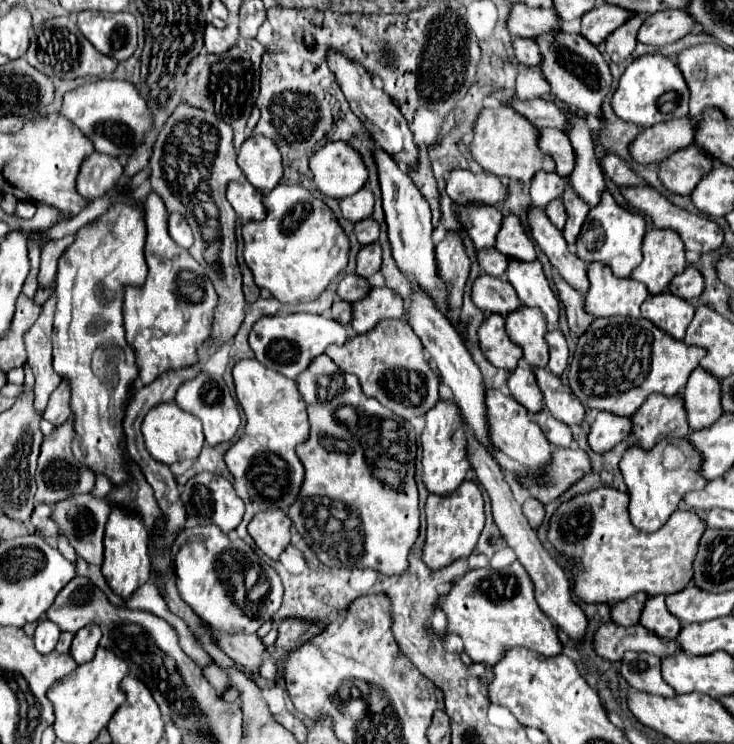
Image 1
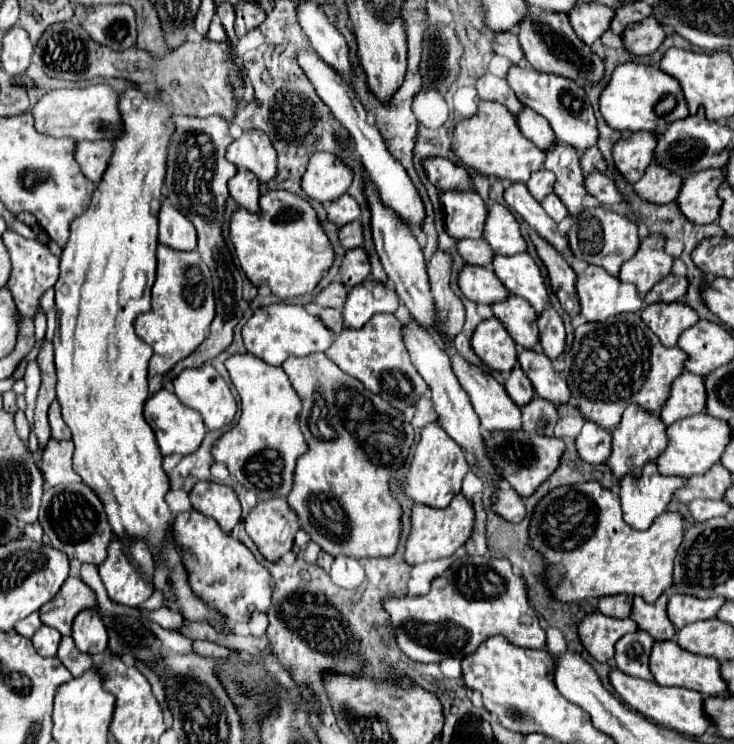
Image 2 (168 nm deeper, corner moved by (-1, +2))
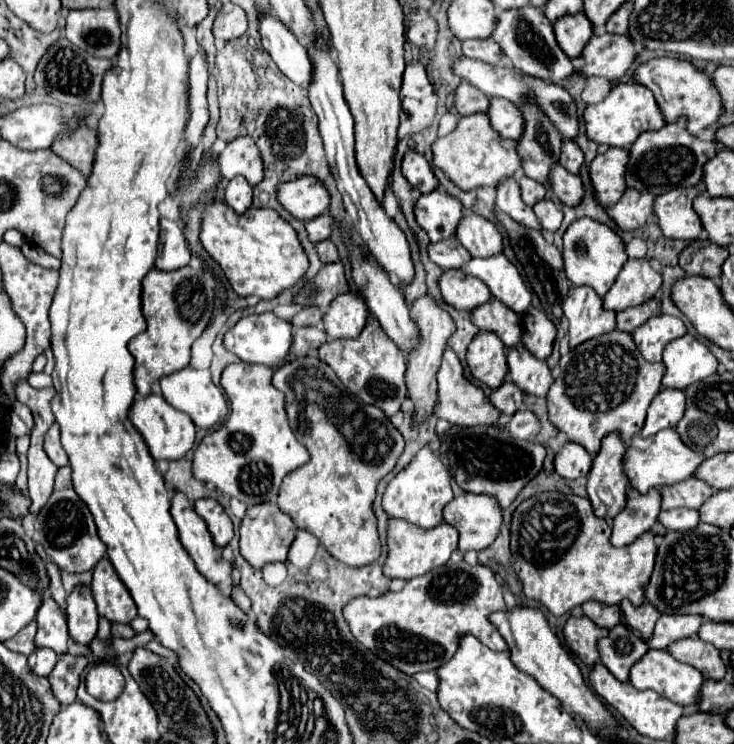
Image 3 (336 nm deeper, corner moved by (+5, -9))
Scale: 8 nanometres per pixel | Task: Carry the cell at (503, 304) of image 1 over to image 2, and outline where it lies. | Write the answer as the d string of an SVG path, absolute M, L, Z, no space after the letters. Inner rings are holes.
M466 264L458 272L458 286L462 294L476 304L494 304L506 300L506 286L494 276L494 270L488 266L470 266Z

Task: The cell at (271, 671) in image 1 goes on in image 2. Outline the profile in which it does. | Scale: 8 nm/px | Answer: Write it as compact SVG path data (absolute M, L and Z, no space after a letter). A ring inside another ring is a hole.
M194 640L192 642L192 652L196 652L198 656L212 656L212 658L226 658L230 656L230 650L216 644L216 642L210 642L210 640Z

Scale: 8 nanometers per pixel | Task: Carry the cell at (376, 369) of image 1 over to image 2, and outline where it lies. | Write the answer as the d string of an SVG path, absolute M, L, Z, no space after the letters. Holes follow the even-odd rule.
M376 314L358 330L342 330L334 338L334 344L326 350L326 356L400 412L404 412L408 406L414 406L428 388L410 362L410 354L402 342L402 328L394 314Z

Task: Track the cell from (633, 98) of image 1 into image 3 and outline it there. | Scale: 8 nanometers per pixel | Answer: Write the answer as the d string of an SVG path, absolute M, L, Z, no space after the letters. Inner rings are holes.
M616 83L604 101L586 107L584 121L588 139L600 145L622 147L622 149L632 147L632 143L638 139L642 131L660 131L666 125L666 119L652 91L648 91L648 87L640 83Z

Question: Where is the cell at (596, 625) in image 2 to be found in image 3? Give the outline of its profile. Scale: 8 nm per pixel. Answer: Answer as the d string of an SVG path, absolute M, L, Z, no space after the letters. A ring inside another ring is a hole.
M570 617L564 627L566 645L570 651L580 657L588 667L594 667L600 661L598 641L608 637L608 629L596 627L588 617Z

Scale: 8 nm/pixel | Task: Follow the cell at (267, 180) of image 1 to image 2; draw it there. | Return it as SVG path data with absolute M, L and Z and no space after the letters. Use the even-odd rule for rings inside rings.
M246 130L238 140L228 146L226 160L240 170L250 170L262 184L270 182L276 174L276 150L268 136L258 130Z

